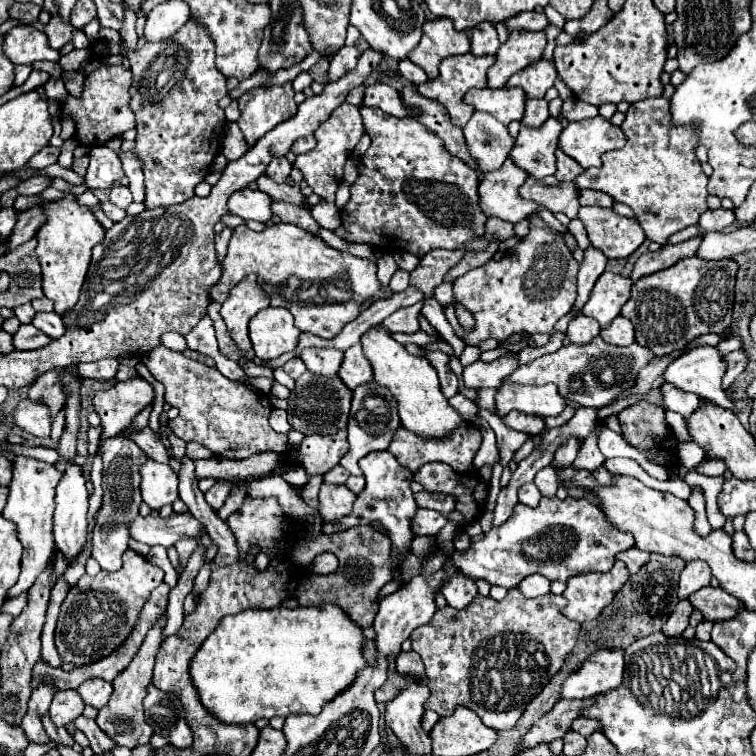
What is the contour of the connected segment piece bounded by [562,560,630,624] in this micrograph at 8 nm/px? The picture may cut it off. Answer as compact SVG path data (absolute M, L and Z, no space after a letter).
M620 560L614 562L610 572L588 572L582 576L572 576L566 582L566 590L562 594L568 600L564 614L580 624L598 618L602 608L612 602L614 594L628 578L630 574Z

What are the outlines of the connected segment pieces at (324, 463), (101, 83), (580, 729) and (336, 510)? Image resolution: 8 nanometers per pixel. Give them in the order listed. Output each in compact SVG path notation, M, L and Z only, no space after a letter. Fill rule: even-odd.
M338 430L336 434L310 434L304 438L300 446L300 454L304 456L302 464L308 470L308 476L326 474L332 466L340 462L340 458L348 452L348 430Z
M102 64L100 68L92 70L88 74L88 78L84 80L84 90L80 94L80 98L68 98L60 104L60 112L62 116L72 116L74 124L76 124L76 140L82 146L94 148L94 146L104 146L106 142L110 142L114 136L124 134L126 130L134 128L134 114L128 108L128 100L130 100L130 84L132 84L132 73L122 64L112 66L110 64Z
M578 716L578 720L574 720L574 724L572 724L572 730L576 730L576 732L582 734L582 736L588 736L588 734L592 734L594 730L600 730L600 726L598 726L598 722L594 722L594 720L588 720L588 718Z
M322 484L320 486L320 500L318 500L318 512L324 522L336 524L344 516L352 512L352 504L356 500L356 494L350 492L346 486L336 484Z

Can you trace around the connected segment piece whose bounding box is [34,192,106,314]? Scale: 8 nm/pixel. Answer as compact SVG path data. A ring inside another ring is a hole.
M66 192L62 200L46 202L42 208L46 212L46 222L42 224L42 228L38 228L34 236L38 240L36 256L42 266L42 288L46 298L54 302L56 314L64 314L78 302L80 288L88 272L92 248L104 240L106 230L96 220L90 208L78 204L74 192Z

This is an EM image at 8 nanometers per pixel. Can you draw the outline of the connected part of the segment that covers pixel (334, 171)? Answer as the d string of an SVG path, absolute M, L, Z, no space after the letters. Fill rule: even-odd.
M344 102L342 106L338 106L332 112L328 120L314 133L317 141L315 148L305 154L296 156L294 167L301 170L303 179L312 188L313 193L318 194L320 198L324 198L322 204L312 208L312 216L322 228L336 230L338 226L342 226L340 210L336 210L336 206L334 206L334 194L336 194L336 188L342 182L344 164L346 164L348 156L352 154L352 150L356 148L356 144L360 142L362 134L364 134L364 126L362 126L360 108ZM338 112L340 112L340 116L338 116Z

